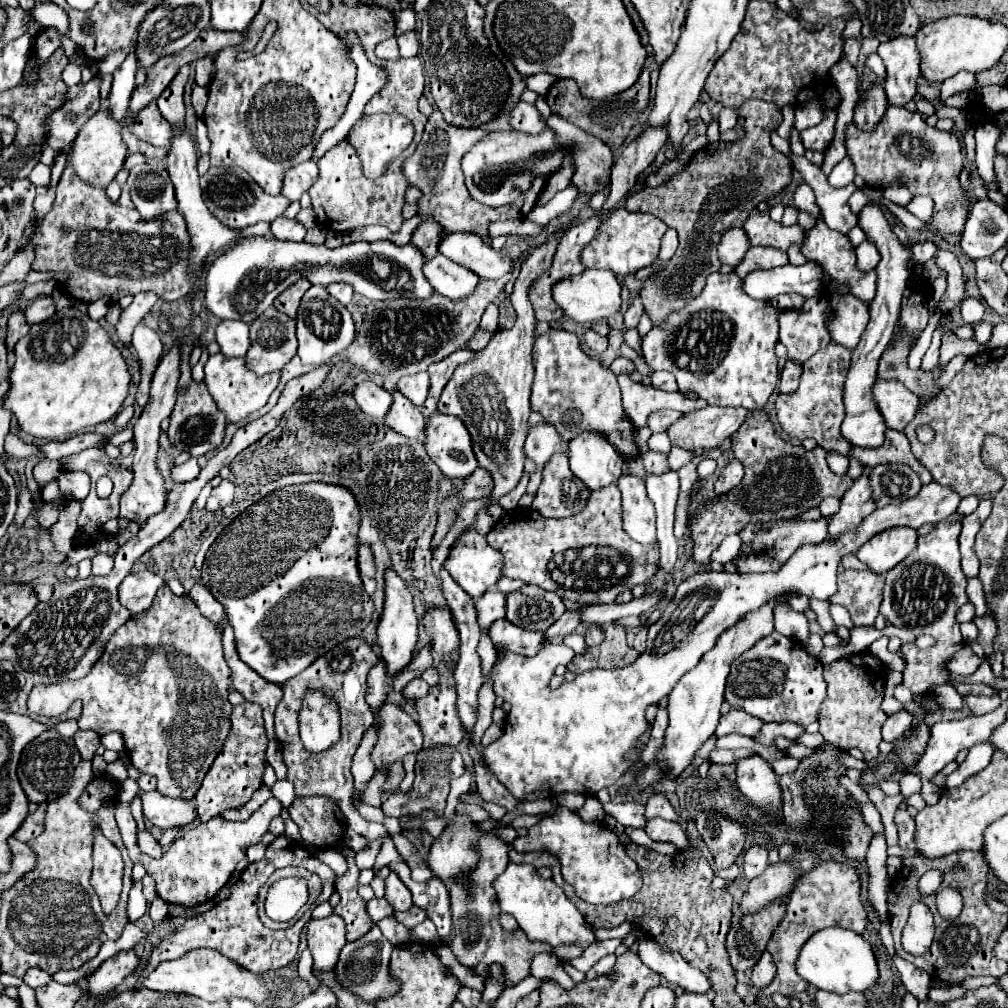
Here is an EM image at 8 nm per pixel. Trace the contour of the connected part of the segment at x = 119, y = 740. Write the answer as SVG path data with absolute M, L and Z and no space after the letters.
M112 732L107 736L103 736L101 742L106 750L113 750L118 753L126 751L123 738L118 732Z

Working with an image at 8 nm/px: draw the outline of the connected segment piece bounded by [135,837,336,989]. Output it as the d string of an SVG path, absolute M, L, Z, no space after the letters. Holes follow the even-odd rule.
M276 837L268 849L266 849L266 855L262 861L258 863L250 863L246 867L246 871L240 875L236 887L232 887L232 895L214 905L210 911L202 913L202 915L196 915L196 917L190 917L186 919L186 923L182 925L184 929L174 929L170 931L150 953L148 957L148 963L142 971L142 975L138 977L136 981L135 989L140 988L142 981L152 973L152 969L158 967L158 963L162 961L168 961L168 959L178 959L182 957L186 951L190 949L200 949L200 947L210 947L210 949L216 949L220 951L222 955L228 955L228 959L232 961L238 961L240 965L248 967L250 971L256 971L256 973L266 973L266 971L272 971L272 969L284 969L284 967L290 967L298 955L298 943L300 943L300 933L302 933L302 927L306 921L310 921L312 917L312 911L322 902L329 901L332 891L334 891L334 883L332 879L336 877L336 873L332 869L328 869L318 857L314 857L308 849L304 849L302 845L298 845L296 841L288 839L288 837ZM286 865L296 865L296 867L304 867L312 873L316 873L320 879L322 879L322 892L316 901L312 904L308 913L292 927L288 927L283 930L268 929L260 921L258 917L258 889L260 885L280 867L286 867Z

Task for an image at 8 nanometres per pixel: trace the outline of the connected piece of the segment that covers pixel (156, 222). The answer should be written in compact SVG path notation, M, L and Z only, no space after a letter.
M66 163L66 169L64 169L64 173L62 173L62 177L60 177L60 181L58 181L58 185L56 185L56 197L52 211L44 217L44 221L42 221L42 225L40 225L40 231L38 231L34 243L36 243L36 259L34 259L34 263L32 263L32 269L34 269L34 271L70 271L72 277L70 277L70 281L64 283L62 287L64 287L64 291L66 291L68 295L72 295L74 299L80 299L80 301L84 301L84 303L92 303L92 301L100 299L100 301L110 301L108 305L114 305L114 303L120 301L124 295L136 295L136 293L142 293L142 291L154 291L160 299L166 299L166 301L178 301L178 299L182 299L182 297L188 295L188 275L184 275L184 271L186 271L184 263L188 263L188 231L186 231L186 227L184 227L182 215L180 215L178 211L170 211L170 213L166 213L166 221L162 221L160 217L158 217L158 219L156 219L156 217L154 217L154 219L142 219L136 209L126 209L126 207L122 207L122 205L110 201L108 195L106 195L106 191L104 191L104 187L92 185L92 183L80 179L70 163Z

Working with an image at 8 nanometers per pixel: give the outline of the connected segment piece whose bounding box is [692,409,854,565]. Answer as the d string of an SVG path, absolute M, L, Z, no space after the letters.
M764 409L750 411L740 431L732 437L732 451L746 471L742 483L730 493L704 503L692 521L694 561L702 565L710 563L710 553L720 547L724 537L742 531L748 523L798 517L808 509L818 507L826 497L842 499L854 483L850 477L838 477L830 471L822 447L806 451L802 445L780 439Z

